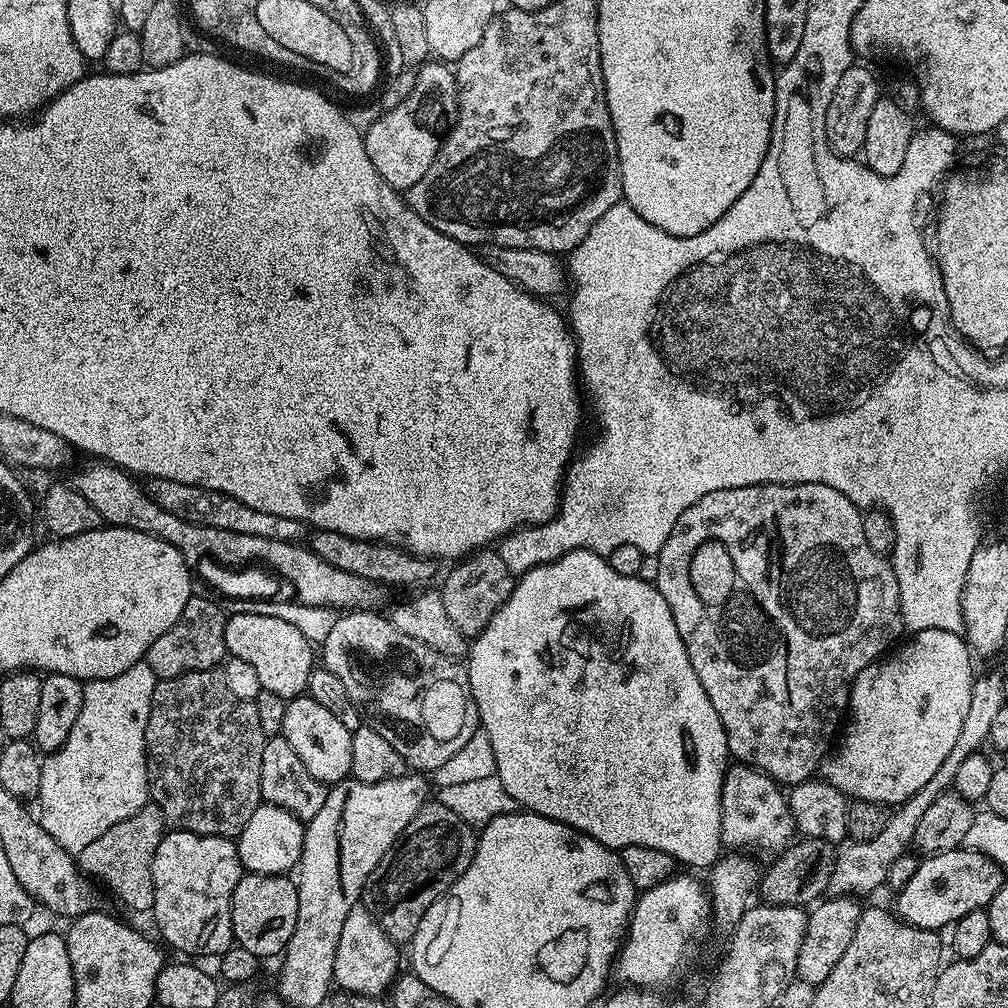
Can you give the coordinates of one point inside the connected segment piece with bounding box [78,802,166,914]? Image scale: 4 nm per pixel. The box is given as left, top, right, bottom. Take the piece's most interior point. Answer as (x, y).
(122, 859)

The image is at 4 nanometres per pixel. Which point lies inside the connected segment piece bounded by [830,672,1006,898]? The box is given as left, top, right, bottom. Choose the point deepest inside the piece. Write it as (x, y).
(866, 864)

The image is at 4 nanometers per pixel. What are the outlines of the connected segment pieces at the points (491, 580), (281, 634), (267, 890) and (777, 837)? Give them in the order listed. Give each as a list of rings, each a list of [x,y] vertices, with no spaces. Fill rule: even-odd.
[[[477,550],[452,566],[444,585],[439,585],[438,588],[442,606],[446,606],[446,615],[450,622],[454,622],[461,636],[475,638],[488,625],[490,618],[494,618],[506,598],[510,598],[514,577],[510,570],[506,570],[506,562],[502,562],[499,551],[496,550]]]
[[[233,612],[226,622],[226,646],[231,655],[254,666],[263,691],[295,698],[307,689],[314,667],[314,646],[308,641],[306,634],[301,634],[296,627],[290,626],[290,622],[285,622],[282,618],[270,618],[270,614]]]
[[[249,872],[241,876],[238,886],[232,892],[232,939],[239,947],[250,950],[258,958],[264,956],[279,957],[287,949],[290,938],[298,922],[297,881],[291,875],[267,876]]]
[[[733,763],[722,782],[721,845],[728,850],[757,848],[772,858],[792,844],[796,835],[796,823],[788,809],[785,789],[749,764]]]

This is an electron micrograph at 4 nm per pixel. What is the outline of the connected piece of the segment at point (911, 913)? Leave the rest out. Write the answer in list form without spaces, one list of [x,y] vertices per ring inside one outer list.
[[[965,846],[935,852],[933,856],[924,856],[921,861],[915,865],[909,880],[898,888],[894,907],[895,915],[915,928],[944,930],[974,910],[987,909],[994,894],[998,894],[1006,882],[1003,868],[990,857]]]

